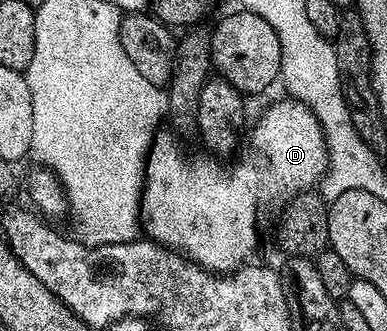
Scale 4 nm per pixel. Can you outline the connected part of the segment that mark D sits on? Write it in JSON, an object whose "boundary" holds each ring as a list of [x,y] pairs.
{"boundary":[[[283,97],[274,103],[254,123],[250,140],[241,148],[242,160],[234,168],[225,167],[213,154],[186,155],[178,144],[179,136],[170,129],[160,129],[154,135],[146,158],[146,178],[142,180],[142,209],[140,227],[145,238],[175,253],[181,253],[199,267],[215,273],[233,273],[247,262],[258,243],[258,231],[254,222],[258,219],[258,207],[278,207],[289,204],[298,195],[309,192],[321,184],[328,166],[326,162],[326,138],[320,121],[303,103]]]}

